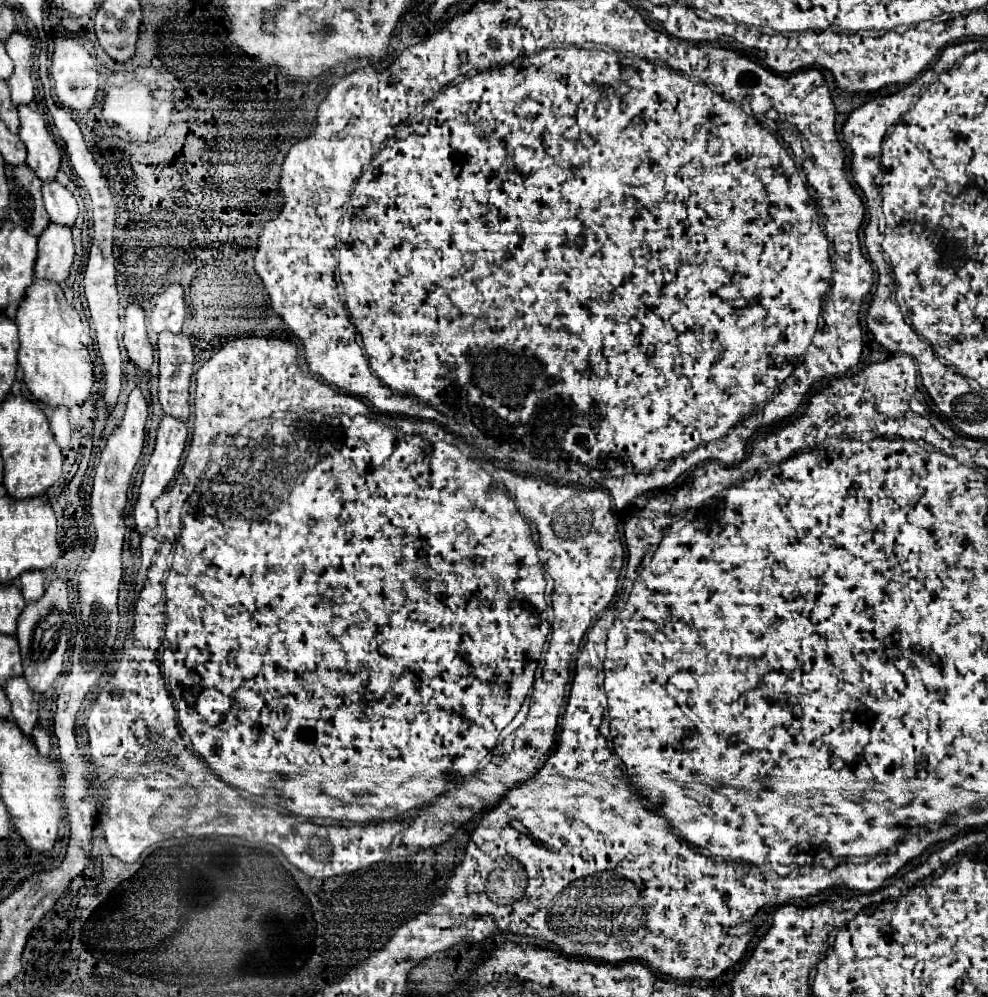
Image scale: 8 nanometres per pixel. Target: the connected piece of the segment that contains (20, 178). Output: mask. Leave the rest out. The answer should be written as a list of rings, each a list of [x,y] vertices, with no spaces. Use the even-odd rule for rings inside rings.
[[[21,164],[19,168],[5,166],[7,180],[11,182],[11,204],[7,206],[9,220],[21,224],[27,228],[33,236],[39,236],[41,230],[47,226],[49,216],[43,208],[43,196],[41,196],[41,180],[27,168],[27,164]]]

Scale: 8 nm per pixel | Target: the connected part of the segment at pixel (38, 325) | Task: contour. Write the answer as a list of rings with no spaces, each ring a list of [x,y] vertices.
[[[33,278],[31,286],[25,292],[25,298],[21,306],[17,308],[15,322],[19,326],[19,364],[23,368],[23,380],[31,394],[49,404],[49,406],[73,406],[73,404],[83,404],[85,398],[91,394],[93,386],[93,364],[89,358],[87,348],[81,342],[81,318],[77,310],[67,302],[63,288],[59,284],[51,284],[51,280],[39,280]]]

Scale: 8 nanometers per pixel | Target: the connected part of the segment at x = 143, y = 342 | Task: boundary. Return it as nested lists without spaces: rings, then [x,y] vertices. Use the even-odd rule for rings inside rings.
[[[131,302],[125,310],[123,318],[123,344],[127,356],[143,374],[153,364],[153,346],[147,338],[145,330],[145,312],[139,303]]]

